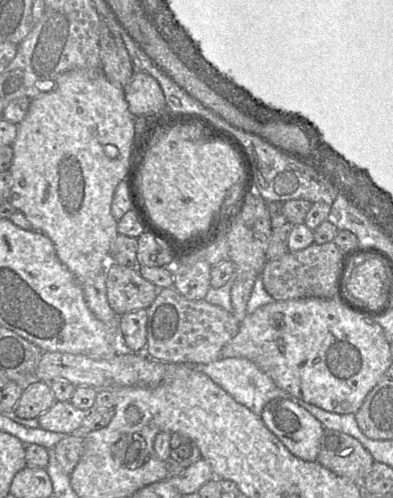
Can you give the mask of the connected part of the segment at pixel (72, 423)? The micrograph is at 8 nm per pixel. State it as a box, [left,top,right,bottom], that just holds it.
[38,401,87,434]

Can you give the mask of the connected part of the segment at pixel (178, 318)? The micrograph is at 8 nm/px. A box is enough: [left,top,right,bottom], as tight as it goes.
[144,287,240,364]

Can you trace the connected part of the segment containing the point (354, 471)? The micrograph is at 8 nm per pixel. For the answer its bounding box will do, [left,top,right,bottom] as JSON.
[316,429,374,482]

